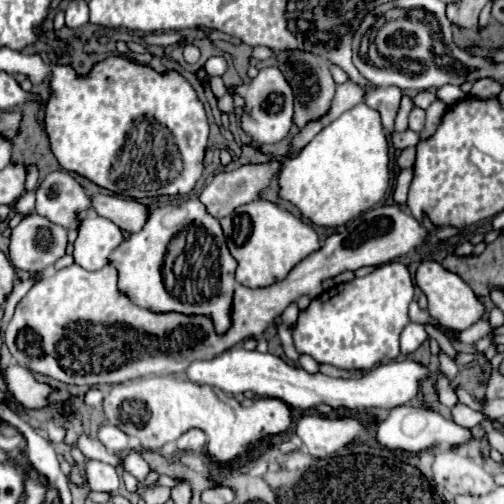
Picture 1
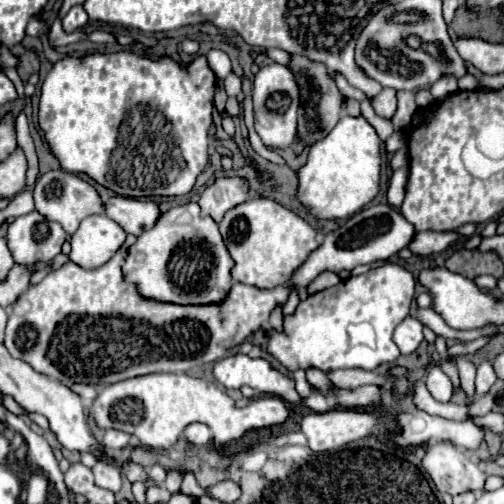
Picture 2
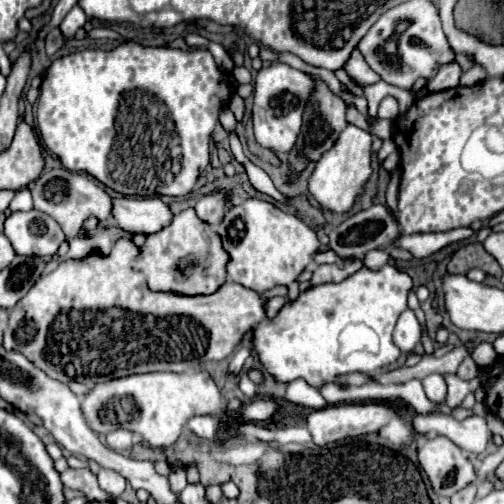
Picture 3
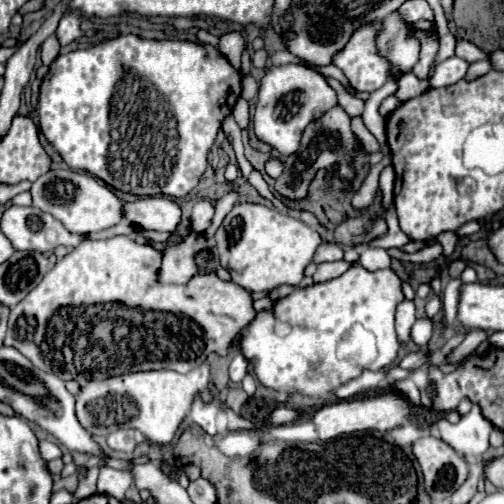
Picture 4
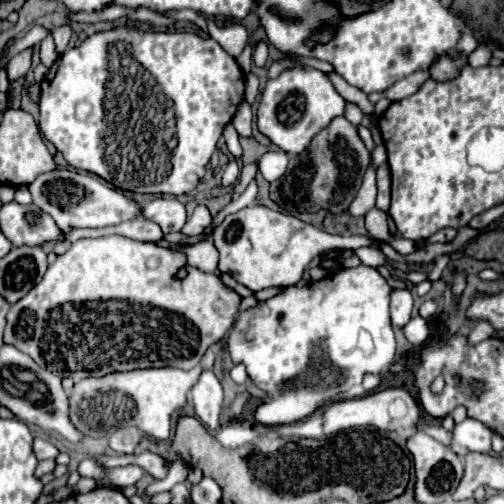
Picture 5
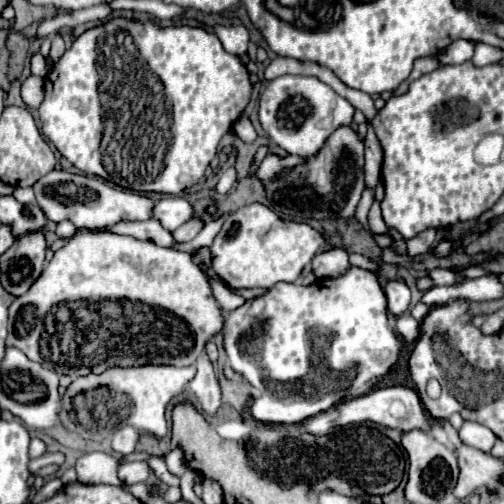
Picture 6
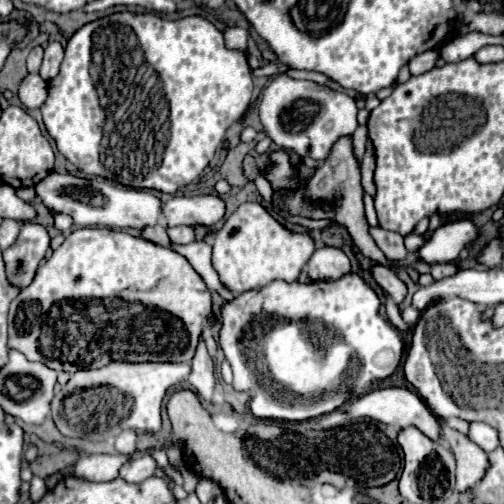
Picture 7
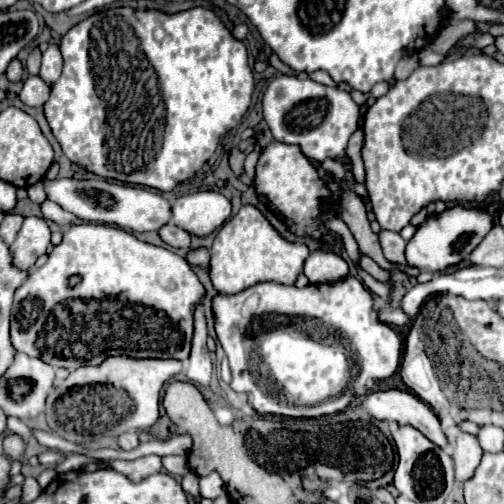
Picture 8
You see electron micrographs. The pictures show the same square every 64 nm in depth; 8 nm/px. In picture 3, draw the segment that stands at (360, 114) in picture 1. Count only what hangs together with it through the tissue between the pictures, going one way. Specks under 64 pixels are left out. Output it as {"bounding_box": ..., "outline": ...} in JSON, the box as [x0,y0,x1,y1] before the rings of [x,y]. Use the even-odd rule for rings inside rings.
{"bounding_box":[308,124,372,214],"outline":[[[346,124],[344,132],[340,132],[332,148],[324,150],[320,154],[320,160],[316,160],[314,172],[308,178],[308,192],[324,210],[344,214],[352,210],[356,198],[364,194],[370,176],[372,176],[372,134],[354,124]]]}

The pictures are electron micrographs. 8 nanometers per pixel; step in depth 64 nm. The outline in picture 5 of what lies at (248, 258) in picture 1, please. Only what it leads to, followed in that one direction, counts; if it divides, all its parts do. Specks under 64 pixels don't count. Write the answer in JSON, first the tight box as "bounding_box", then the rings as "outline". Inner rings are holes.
{"bounding_box":[212,204,368,292],"outline":[[[262,204],[246,206],[234,214],[228,214],[222,224],[212,232],[214,246],[220,254],[220,272],[230,272],[234,280],[254,292],[272,286],[292,286],[302,280],[306,266],[322,252],[330,248],[358,250],[368,247],[368,236],[332,236],[314,228],[294,216],[274,212]]]}

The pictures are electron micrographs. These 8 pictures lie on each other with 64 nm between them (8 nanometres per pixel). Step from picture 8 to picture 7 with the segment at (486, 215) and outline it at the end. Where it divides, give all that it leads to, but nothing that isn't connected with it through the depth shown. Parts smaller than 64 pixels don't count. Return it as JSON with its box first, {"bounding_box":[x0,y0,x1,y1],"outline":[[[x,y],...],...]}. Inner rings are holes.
{"bounding_box":[416,218,478,264],"outline":[[[470,218],[448,220],[442,224],[434,236],[416,252],[428,264],[434,262],[452,262],[460,256],[462,248],[470,248],[478,238],[478,230]]]}

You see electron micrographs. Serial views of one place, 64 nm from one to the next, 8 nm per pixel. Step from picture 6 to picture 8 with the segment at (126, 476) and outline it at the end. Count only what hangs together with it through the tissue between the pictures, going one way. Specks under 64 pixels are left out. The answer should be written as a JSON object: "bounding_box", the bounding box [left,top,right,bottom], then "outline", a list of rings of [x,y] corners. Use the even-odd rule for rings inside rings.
{"bounding_box":[112,456,162,480],"outline":[[[144,456],[134,462],[124,462],[124,460],[114,460],[112,468],[116,472],[124,472],[130,480],[142,480],[144,476],[156,474],[162,470],[162,458],[160,456]]]}

